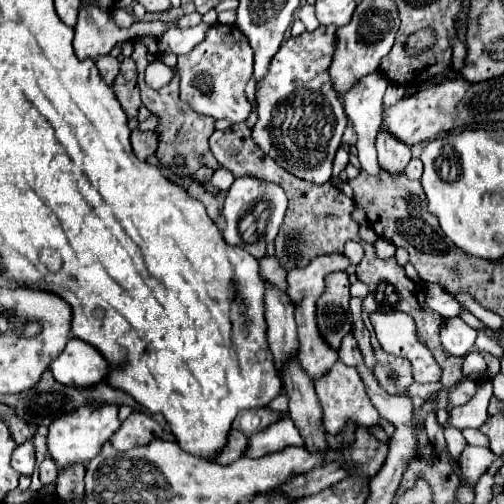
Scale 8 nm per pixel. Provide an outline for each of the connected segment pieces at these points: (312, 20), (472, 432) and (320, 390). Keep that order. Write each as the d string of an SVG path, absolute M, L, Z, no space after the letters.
M311 4L301 6L299 12L297 12L297 18L307 26L307 30L315 30L315 28L319 26L319 22L317 22L317 18L315 18L315 12L313 12L313 6L311 6Z
M465 428L462 430L462 435L464 436L466 442L470 445L478 444L479 446L489 448L489 441L487 436L485 436L478 429Z
M337 360L335 366L331 366L327 374L323 374L323 378L315 380L315 392L323 408L323 422L325 422L327 432L337 434L349 418L355 420L357 426L377 426L379 424L379 414L375 406L371 406L367 392L363 390L363 380L359 378L359 372L353 366L345 366L343 362Z

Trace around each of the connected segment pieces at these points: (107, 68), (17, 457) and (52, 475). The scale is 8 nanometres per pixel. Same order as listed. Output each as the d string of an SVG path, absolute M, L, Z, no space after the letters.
M107 54L107 56L99 56L99 58L97 58L97 68L99 68L103 80L105 80L107 84L111 84L111 82L115 80L117 72L119 72L119 60L113 58L113 56L109 56L109 54Z
M23 442L15 448L13 458L11 458L11 466L23 474L23 476L31 476L33 468L35 468L35 446L33 442Z
M45 458L41 462L41 466L39 466L39 478L41 478L43 486L49 486L51 482L55 482L55 478L57 478L57 466L55 466L55 462L51 458Z

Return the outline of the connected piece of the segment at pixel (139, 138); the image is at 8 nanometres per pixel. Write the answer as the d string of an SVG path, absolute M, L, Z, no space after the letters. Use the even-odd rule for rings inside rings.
M139 128L131 132L131 146L139 160L147 160L149 156L153 156L157 150L157 144L159 144L159 136L155 132L143 132Z

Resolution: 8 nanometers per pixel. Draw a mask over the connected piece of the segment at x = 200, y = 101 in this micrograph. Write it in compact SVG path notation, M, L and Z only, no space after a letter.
M213 26L199 46L189 54L179 56L177 66L181 74L181 98L193 110L211 118L227 118L231 122L247 120L251 104L245 96L245 86L253 74L253 50L237 26Z

